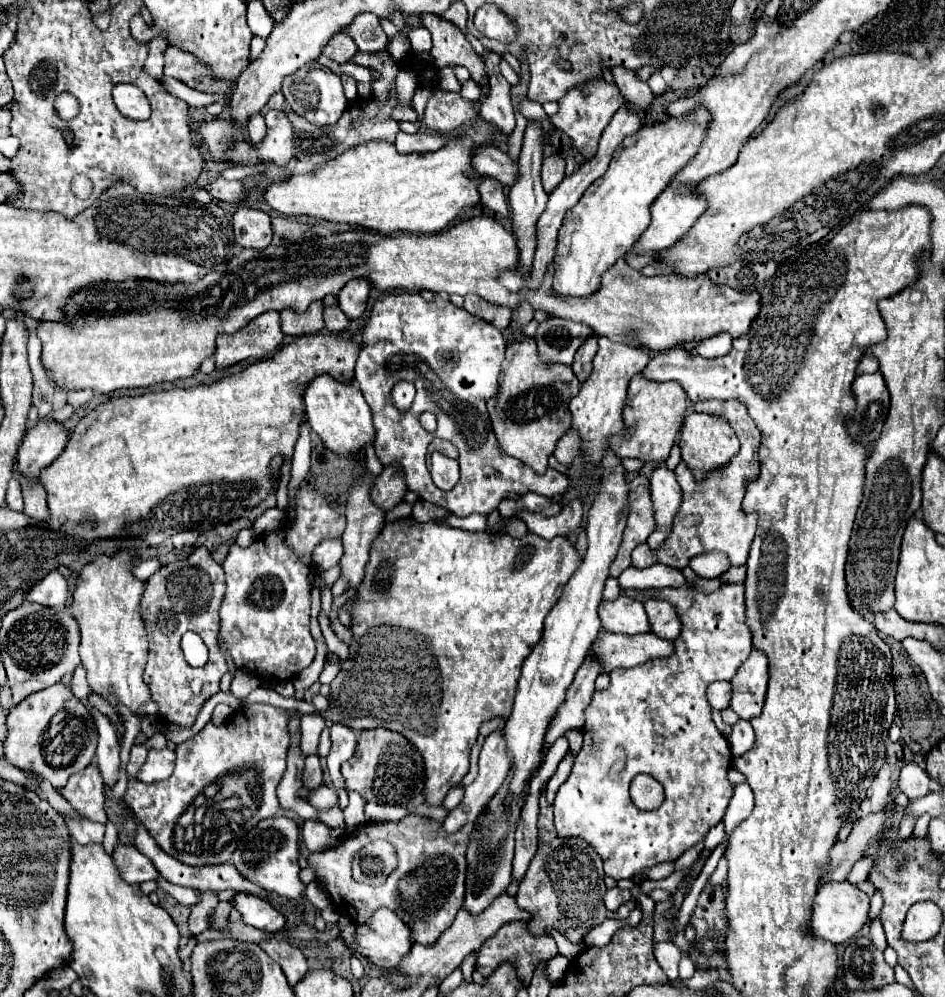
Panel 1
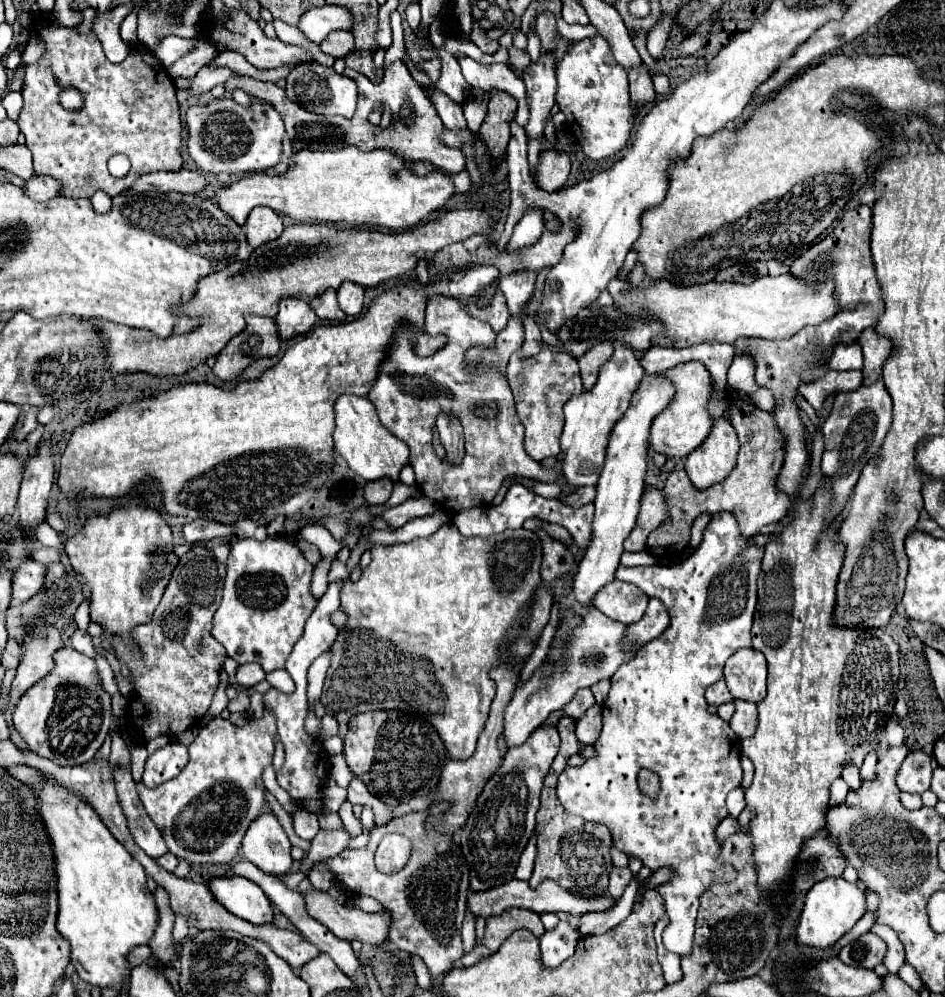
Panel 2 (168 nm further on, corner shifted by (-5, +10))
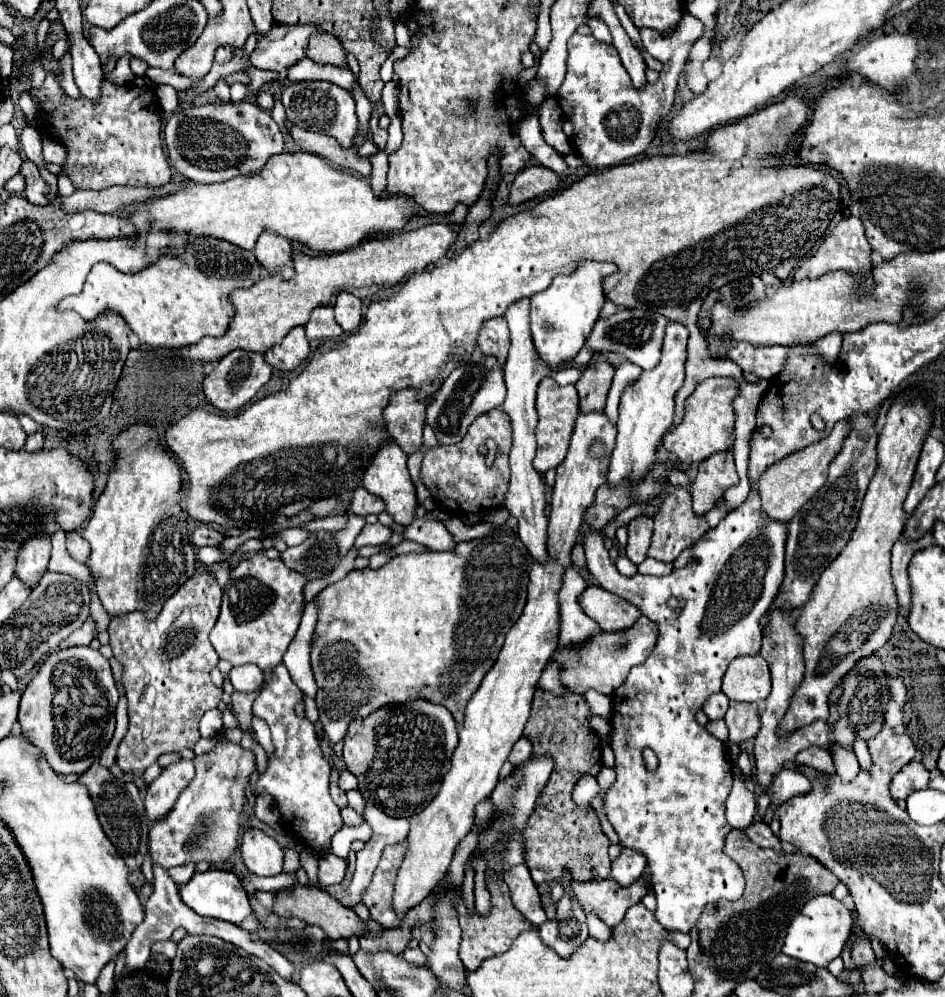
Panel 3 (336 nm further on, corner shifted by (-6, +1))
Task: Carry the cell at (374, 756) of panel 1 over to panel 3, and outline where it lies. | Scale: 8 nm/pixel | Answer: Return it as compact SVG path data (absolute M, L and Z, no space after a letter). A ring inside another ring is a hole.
M413 700L403 706L379 708L367 718L355 718L343 738L343 760L347 770L359 780L359 790L369 804L375 804L389 816L409 818L427 808L427 804L437 796L441 780L447 774L447 768L451 768L451 756L455 748L457 726L451 712L427 700Z

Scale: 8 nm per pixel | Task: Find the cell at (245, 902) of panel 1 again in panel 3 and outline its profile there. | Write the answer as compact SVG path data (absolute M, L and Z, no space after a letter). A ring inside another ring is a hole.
M207 870L207 872L193 874L189 884L181 886L179 894L181 894L181 900L185 900L185 904L193 908L199 916L209 916L209 918L241 924L247 916L255 914L251 908L249 896L243 888L243 882L233 872L227 872L227 870Z

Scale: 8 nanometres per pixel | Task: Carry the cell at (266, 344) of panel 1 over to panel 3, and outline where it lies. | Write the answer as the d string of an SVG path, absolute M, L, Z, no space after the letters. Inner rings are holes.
M233 350L231 354L223 356L215 370L205 378L203 382L203 390L207 400L219 408L219 410L239 410L243 408L247 402L251 402L251 398L257 394L257 390L269 382L273 374L273 366L267 364L265 354L261 352L249 352L249 350Z

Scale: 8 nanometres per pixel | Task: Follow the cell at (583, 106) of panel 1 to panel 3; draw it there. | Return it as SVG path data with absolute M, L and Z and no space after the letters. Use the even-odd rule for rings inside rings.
M685 12L671 36L661 36L650 28L639 30L646 51L663 64L657 84L637 90L623 68L617 50L611 44L597 42L593 36L573 34L569 40L567 76L557 92L557 100L567 120L573 124L573 146L581 160L593 168L603 170L625 162L647 150L655 136L659 122L669 114L677 88L677 78L689 62L691 46L703 36L705 24Z

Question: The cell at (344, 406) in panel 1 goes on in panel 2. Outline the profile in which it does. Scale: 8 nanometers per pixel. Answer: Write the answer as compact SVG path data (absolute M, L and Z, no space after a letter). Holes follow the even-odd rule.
M342 395L338 397L334 409L336 409L334 447L348 461L350 469L366 481L374 481L382 477L398 481L402 467L408 463L410 449L406 447L406 443L398 441L394 435L390 435L390 431L384 429L372 401L354 395Z

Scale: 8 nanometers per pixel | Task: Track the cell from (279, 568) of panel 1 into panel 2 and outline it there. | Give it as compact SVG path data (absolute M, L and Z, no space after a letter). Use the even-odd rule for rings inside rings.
M242 539L234 543L226 565L224 597L212 623L212 637L224 645L228 657L238 663L254 661L266 673L284 669L286 657L302 637L304 623L316 607L310 593L312 569L300 549L286 539Z

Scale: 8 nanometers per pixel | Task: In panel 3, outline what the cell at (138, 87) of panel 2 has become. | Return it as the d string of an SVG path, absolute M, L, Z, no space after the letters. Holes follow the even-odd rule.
M103 80L101 98L91 102L85 96L71 98L63 96L63 100L53 106L45 102L41 106L41 114L37 120L37 128L41 136L51 136L55 142L63 144L67 150L67 158L61 164L61 174L67 176L75 188L89 188L89 190L103 190L115 184L121 186L163 186L171 182L171 166L163 150L161 128L163 128L163 112L159 110L155 90L143 88L137 84L113 84Z

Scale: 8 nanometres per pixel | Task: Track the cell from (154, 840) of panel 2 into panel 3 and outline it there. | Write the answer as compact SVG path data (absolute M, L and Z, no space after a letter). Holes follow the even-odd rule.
M153 864L153 874L155 874L155 880L153 880L153 888L155 888L155 890L153 890L151 898L149 898L147 904L145 904L145 920L143 920L143 924L139 924L139 928L135 928L131 940L129 940L127 948L125 948L125 968L127 968L127 970L145 968L145 964L147 964L147 960L149 960L149 954L151 954L151 952L149 952L151 946L153 946L155 942L159 942L159 940L169 940L171 934L181 926L181 928L185 928L189 934L217 936L217 938L221 938L221 940L225 940L225 942L231 942L231 944L243 948L245 952L255 954L255 956L259 956L261 960L265 960L265 962L267 962L269 966L273 966L283 978L287 978L287 980L293 978L293 972L295 972L295 970L293 970L293 964L291 964L281 952L277 952L271 944L259 940L259 938L255 936L255 932L249 932L249 930L245 930L245 928L241 928L241 926L231 924L231 922L223 922L223 920L199 916L197 912L193 912L189 906L183 904L183 900L181 900L181 896L179 896L179 886L171 880L167 868L161 868L159 864Z

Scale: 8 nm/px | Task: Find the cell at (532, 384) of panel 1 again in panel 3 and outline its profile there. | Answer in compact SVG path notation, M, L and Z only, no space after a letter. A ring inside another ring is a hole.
M543 378L537 388L537 414L539 422L535 428L537 436L537 454L533 458L533 468L539 474L545 474L551 468L557 468L567 454L567 444L571 438L571 428L575 422L575 416L579 414L579 396L573 384L559 386L553 378Z

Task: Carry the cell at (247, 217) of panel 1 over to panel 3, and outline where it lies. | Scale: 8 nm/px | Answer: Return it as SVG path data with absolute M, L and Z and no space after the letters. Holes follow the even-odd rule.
M263 230L255 244L255 256L269 272L281 272L283 278L291 278L291 244L277 232Z

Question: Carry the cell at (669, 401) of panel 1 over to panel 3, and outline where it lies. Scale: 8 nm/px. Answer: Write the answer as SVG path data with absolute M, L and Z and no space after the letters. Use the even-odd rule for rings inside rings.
M705 378L695 386L695 392L685 400L685 416L681 424L667 430L663 436L663 448L677 456L681 464L697 464L707 456L729 450L735 440L733 422L733 398L737 394L737 384L731 378Z

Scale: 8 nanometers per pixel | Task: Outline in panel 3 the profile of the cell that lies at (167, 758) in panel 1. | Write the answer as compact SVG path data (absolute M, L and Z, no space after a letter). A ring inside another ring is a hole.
M179 760L163 768L163 772L149 784L145 792L145 812L151 820L165 816L175 804L179 792L193 780L193 760Z

